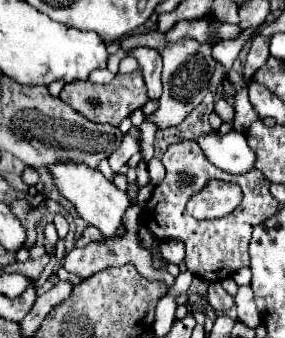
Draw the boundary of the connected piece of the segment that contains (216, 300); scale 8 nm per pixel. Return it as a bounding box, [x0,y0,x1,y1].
[207,282,235,312]

